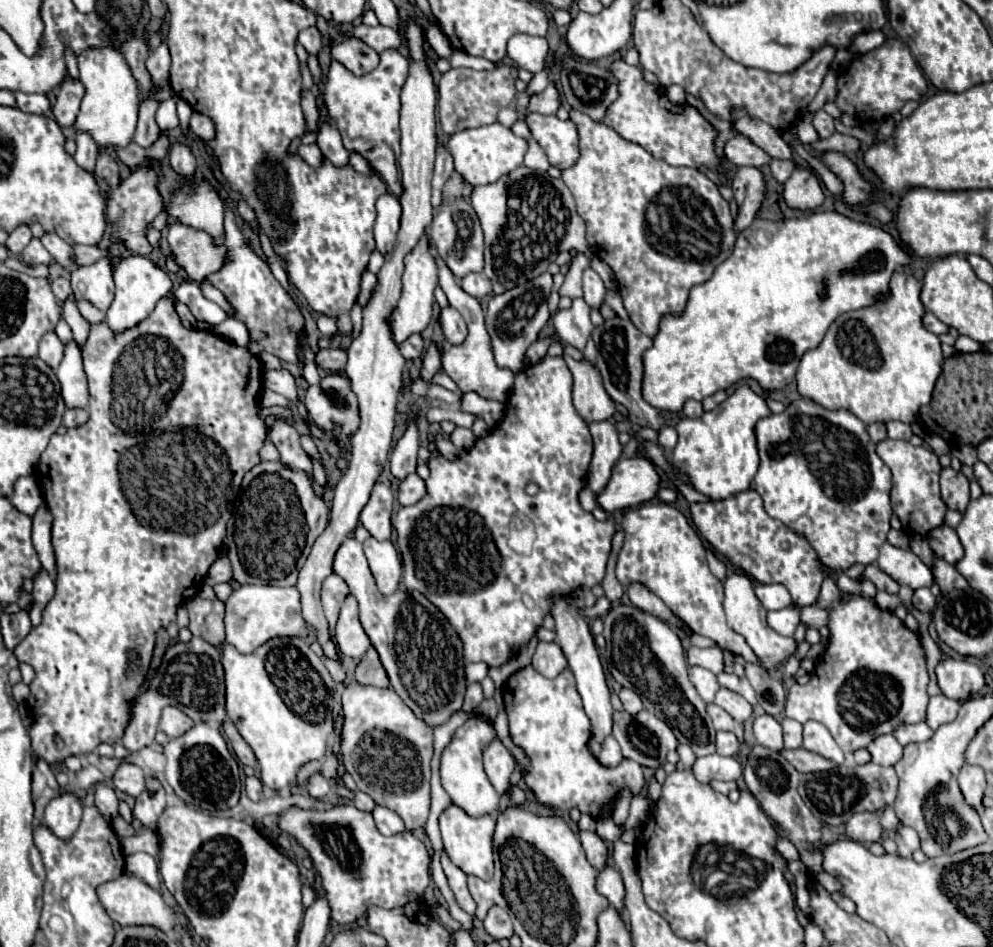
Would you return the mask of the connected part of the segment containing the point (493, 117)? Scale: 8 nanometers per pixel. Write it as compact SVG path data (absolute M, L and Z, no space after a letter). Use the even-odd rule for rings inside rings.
M497 64L493 72L479 72L471 68L451 68L439 80L439 122L445 134L455 134L467 128L479 128L497 122L497 112L505 106L511 106L515 90L517 70L511 66Z

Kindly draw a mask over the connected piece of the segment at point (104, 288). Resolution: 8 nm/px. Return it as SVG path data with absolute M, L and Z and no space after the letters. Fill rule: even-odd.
M103 256L91 266L81 266L71 272L71 286L75 300L89 300L99 310L107 310L113 302L113 262Z

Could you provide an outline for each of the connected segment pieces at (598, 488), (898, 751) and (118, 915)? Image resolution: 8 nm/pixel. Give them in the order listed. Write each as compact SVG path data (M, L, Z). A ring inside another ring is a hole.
M591 422L589 430L595 442L595 450L593 450L593 460L587 474L587 486L595 494L599 494L605 490L611 478L613 466L623 454L623 444L617 438L615 426L609 422Z
M883 734L883 736L875 738L867 746L867 750L871 752L871 760L881 766L895 766L903 754L903 746L895 740L893 734Z
M123 874L115 880L103 882L97 886L97 896L105 908L105 912L109 914L109 918L121 926L135 926L135 924L151 924L157 926L161 930L171 930L175 924L175 914L173 910L163 902L161 894L157 890L153 890L151 886L147 886L143 880Z

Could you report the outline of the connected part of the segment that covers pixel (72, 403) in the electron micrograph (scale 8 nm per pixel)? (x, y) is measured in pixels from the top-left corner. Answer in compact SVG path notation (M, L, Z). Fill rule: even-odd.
M75 340L65 344L65 356L55 370L59 382L61 382L61 396L69 408L85 408L87 406L87 376L83 370L83 356L81 348Z

